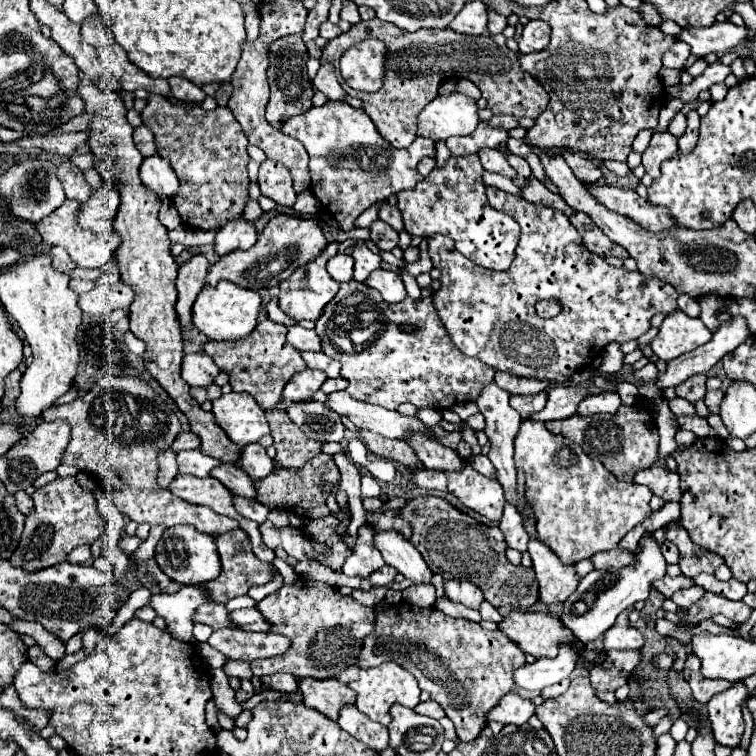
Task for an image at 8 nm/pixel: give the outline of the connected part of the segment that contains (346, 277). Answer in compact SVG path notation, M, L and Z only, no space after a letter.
M335 254L327 262L327 272L337 282L349 282L353 278L353 256L351 254Z

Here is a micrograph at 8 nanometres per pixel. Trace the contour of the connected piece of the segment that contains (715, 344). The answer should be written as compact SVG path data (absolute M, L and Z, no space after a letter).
M735 316L731 322L723 322L721 328L713 334L713 338L707 344L669 362L667 372L659 374L657 384L661 388L669 388L669 386L681 384L693 374L709 372L711 366L715 366L725 354L735 350L741 342L745 342L747 336L749 336L749 330L747 330L745 318Z

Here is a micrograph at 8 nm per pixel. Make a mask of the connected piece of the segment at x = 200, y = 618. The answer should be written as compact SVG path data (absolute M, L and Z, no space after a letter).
M207 602L201 608L197 608L197 612L193 614L193 622L209 622L214 630L232 627L225 606L223 604L213 604L213 602Z

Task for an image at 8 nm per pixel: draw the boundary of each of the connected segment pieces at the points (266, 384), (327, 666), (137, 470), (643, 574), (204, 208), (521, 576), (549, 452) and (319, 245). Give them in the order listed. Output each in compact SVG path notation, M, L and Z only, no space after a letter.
M273 320L259 322L255 330L241 340L209 340L205 344L205 354L209 354L215 364L229 374L229 384L233 392L249 392L263 410L275 408L281 402L281 392L293 374L307 368L301 352L287 344L285 326Z
M297 580L295 584L281 586L277 592L263 598L257 608L259 608L261 616L265 616L265 620L269 620L269 630L283 634L283 636L289 636L291 646L289 646L289 652L285 652L281 656L251 662L251 670L255 676L269 676L269 674L277 674L277 672L287 672L299 680L301 678L317 678L317 680L337 678L349 666L357 664L357 654L361 652L363 638L369 632L373 632L373 628L375 628L375 610L373 608L359 604L353 596L343 596L337 588L333 588L325 582Z
M103 376L75 402L47 408L41 414L41 420L47 418L65 418L71 424L71 442L65 448L61 462L105 482L119 512L137 524L165 524L167 528L191 524L199 532L207 532L211 536L225 534L239 526L237 520L221 516L211 508L177 500L177 496L157 484L157 456L161 446L165 450L175 442L181 432L181 422L145 380Z
M651 532L643 534L643 538L639 540L639 552L633 552L633 558L635 558L635 562L625 568L615 568L609 572L591 570L579 582L577 590L567 598L567 602L563 606L561 622L569 630L573 630L573 634L579 642L589 644L589 642L597 640L601 634L605 634L605 630L609 630L613 626L613 622L617 620L617 616L623 610L631 608L639 600L647 600L649 590L655 580L667 576L667 562Z
M151 94L147 98L147 106L141 112L143 124L155 134L155 144L157 144L157 154L173 166L181 186L179 190L171 196L173 206L179 210L179 216L185 226L197 228L197 230L217 230L221 228L227 220L237 220L243 216L245 204L249 200L249 176L247 176L247 164L249 164L249 154L247 154L247 140L245 134L241 132L241 126L237 124L233 112L229 108L217 106L215 110L203 110L203 108L193 108L187 110L183 106L171 104L167 98L159 94Z
M439 496L413 498L397 512L397 516L401 516L411 526L413 536L409 542L417 546L423 560L431 568L431 572L441 574L445 580L469 580L469 582L477 584L483 590L485 600L491 602L495 608L513 606L515 610L529 610L529 606L533 606L539 600L539 586L537 586L535 572L525 566L513 566L507 560L505 536L501 536L501 530L497 526L485 526L485 524L477 522L475 518L457 510L453 504L449 504L445 498L439 498Z
M523 420L515 436L515 468L525 474L525 498L533 508L537 520L537 532L543 544L547 544L563 564L575 564L589 558L595 552L617 548L619 540L635 526L651 518L653 510L649 500L653 492L639 484L627 484L607 472L597 460L591 460L573 440L551 434L543 422Z
M277 214L259 234L259 240L255 242L253 248L237 250L219 258L219 262L209 268L207 284L217 284L217 280L229 280L243 288L277 286L281 280L289 278L295 268L311 262L325 246L327 246L327 238L323 236L323 228L313 218Z

